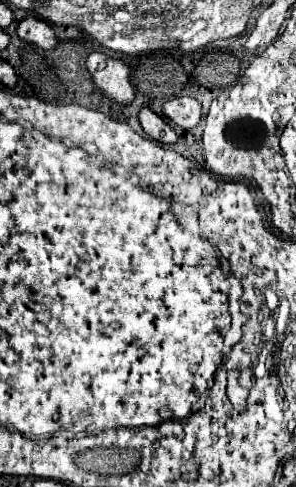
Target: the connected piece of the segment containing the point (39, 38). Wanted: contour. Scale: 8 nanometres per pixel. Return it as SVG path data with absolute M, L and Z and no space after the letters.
M27 17L19 23L17 27L17 35L25 41L25 43L31 43L31 45L37 45L45 51L51 51L59 45L53 29L47 25L47 21L39 19L39 17Z

